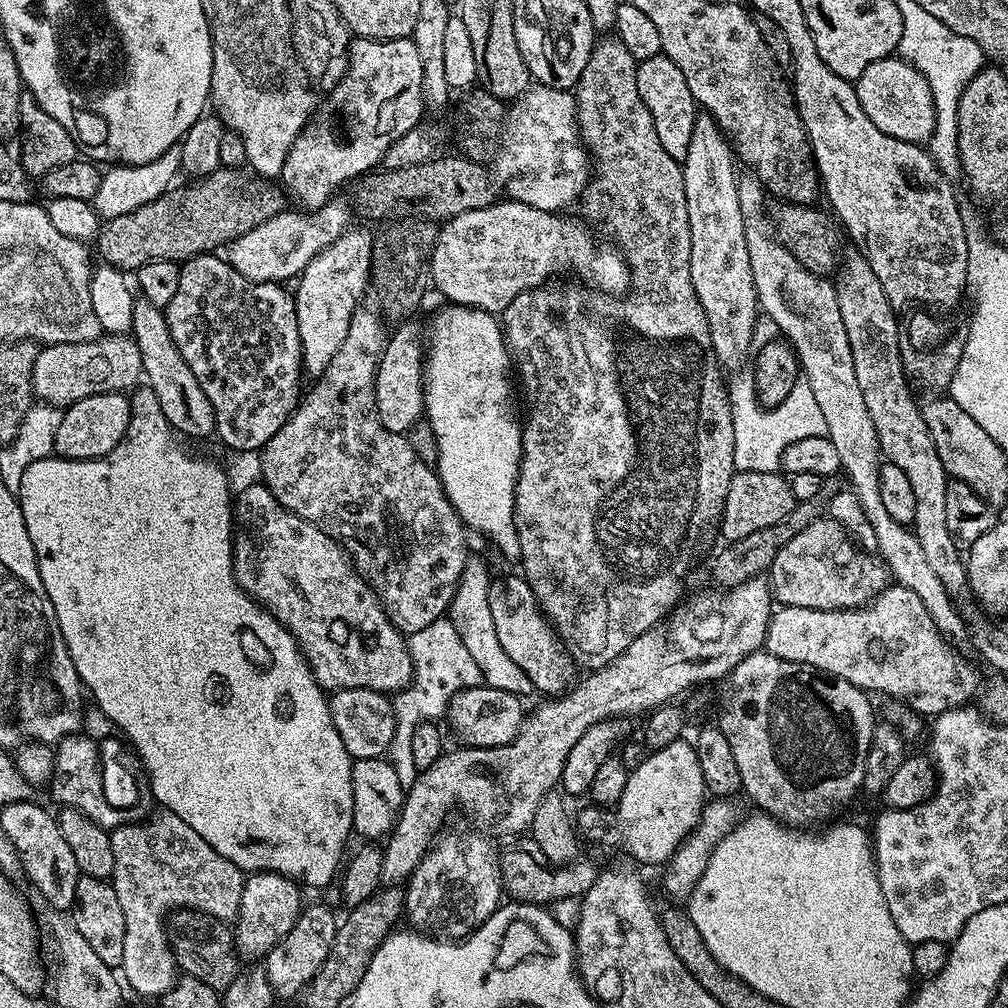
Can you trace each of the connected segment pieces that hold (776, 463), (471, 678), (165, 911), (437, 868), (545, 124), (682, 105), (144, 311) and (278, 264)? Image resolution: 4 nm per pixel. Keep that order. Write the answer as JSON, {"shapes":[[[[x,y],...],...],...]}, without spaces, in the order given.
{"shapes":[[[[744,370],[737,376],[740,377],[730,384],[736,472],[780,472],[783,451],[802,438],[814,438],[812,434],[814,390],[810,390],[808,380],[801,378],[794,382],[794,390],[786,394],[781,404],[765,406],[756,397],[752,371]]],[[[443,616],[430,622],[423,630],[407,635],[408,653],[411,658],[412,681],[406,691],[416,696],[416,724],[431,723],[443,717],[449,702],[463,689],[485,685],[482,670],[462,642],[449,617]]],[[[156,810],[141,824],[125,822],[111,829],[110,846],[114,850],[110,883],[122,905],[122,918],[126,918],[119,967],[123,983],[140,996],[161,998],[177,984],[178,969],[169,937],[160,936],[160,923],[177,910],[195,910],[216,920],[235,921],[240,913],[246,873],[222,858],[178,814],[167,810]]],[[[468,828],[441,831],[408,877],[404,910],[413,929],[436,938],[463,938],[483,926],[500,907],[500,852],[485,833]]],[[[545,84],[529,87],[507,109],[503,140],[496,161],[490,164],[490,175],[507,199],[560,214],[583,197],[590,179],[590,157],[576,125],[575,91]]],[[[666,55],[646,58],[636,65],[638,78],[638,94],[642,102],[646,102],[646,110],[650,110],[650,118],[654,118],[654,131],[658,133],[658,142],[670,158],[683,162],[686,150],[690,150],[690,134],[694,134],[694,122],[698,115],[698,105],[690,94],[690,86],[686,86],[686,78],[682,78],[682,70],[674,66],[672,59]]],[[[140,298],[133,306],[133,322],[130,335],[138,346],[138,354],[142,354],[144,367],[143,379],[147,387],[154,390],[158,397],[158,406],[162,406],[162,414],[166,414],[166,422],[181,437],[212,436],[216,431],[216,415],[214,406],[210,406],[210,398],[198,386],[198,378],[194,378],[194,370],[186,366],[186,358],[178,354],[178,346],[174,346],[174,338],[170,338],[170,326],[167,315],[149,300]]],[[[333,198],[324,207],[311,214],[296,214],[288,216],[281,214],[254,226],[246,234],[242,234],[227,245],[226,259],[238,274],[256,284],[275,284],[288,282],[288,279],[299,277],[309,262],[318,252],[326,250],[341,234],[350,227],[347,203],[339,204],[339,199]]]]}

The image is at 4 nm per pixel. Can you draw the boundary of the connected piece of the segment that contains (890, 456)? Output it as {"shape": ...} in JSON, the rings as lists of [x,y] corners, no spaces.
{"shape":[[[848,246],[842,252],[842,270],[834,276],[836,293],[838,294],[838,310],[842,310],[842,323],[846,325],[846,338],[850,338],[850,354],[854,354],[854,375],[858,378],[858,387],[862,390],[862,399],[866,401],[866,410],[870,410],[870,422],[874,422],[874,430],[878,434],[881,457],[887,463],[898,466],[898,470],[906,473],[906,479],[914,490],[914,518],[910,528],[918,538],[918,546],[922,546],[922,555],[930,565],[930,570],[938,577],[938,582],[948,592],[953,601],[961,602],[968,598],[968,565],[956,539],[950,534],[950,526],[946,526],[946,490],[950,477],[938,458],[938,450],[934,446],[934,438],[930,438],[930,430],[920,413],[921,405],[916,404],[912,392],[908,389],[909,377],[904,375],[902,358],[900,357],[900,324],[897,309],[886,298],[886,290],[882,290],[882,282],[878,282],[878,274],[870,266],[870,262],[861,254],[859,248]]]}

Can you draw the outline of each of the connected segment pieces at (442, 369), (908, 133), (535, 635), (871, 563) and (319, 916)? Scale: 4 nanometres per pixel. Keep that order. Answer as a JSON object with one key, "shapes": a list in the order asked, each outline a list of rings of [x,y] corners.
{"shapes":[[[[449,303],[444,307],[448,308],[442,309],[432,320],[432,345],[430,343],[427,345],[424,361],[424,416],[438,438],[438,458],[434,465],[436,474],[446,490],[446,498],[450,498],[465,529],[472,531],[473,528],[474,531],[481,532],[506,559],[519,561],[521,554],[520,539],[516,529],[516,479],[520,473],[520,456],[524,451],[522,450],[522,424],[518,416],[516,420],[515,414],[512,413],[512,400],[508,397],[512,392],[512,384],[514,388],[513,377],[512,380],[508,377],[510,374],[513,375],[514,365],[511,356],[508,355],[508,346],[504,342],[504,330],[501,321],[493,313],[468,308],[465,304]]],[[[891,56],[872,62],[855,81],[854,87],[862,110],[884,134],[912,144],[927,143],[932,136],[936,125],[933,95],[925,76],[907,60]]],[[[521,575],[495,579],[489,588],[488,605],[498,640],[508,657],[528,676],[533,689],[544,696],[563,695],[575,683],[578,666],[563,641],[540,609],[532,585]]],[[[821,518],[810,522],[797,537],[790,538],[790,541],[778,550],[768,571],[768,581],[775,601],[783,607],[792,605],[802,606],[803,609],[836,610],[859,606],[878,595],[883,588],[888,587],[890,573],[887,564],[879,555],[861,550],[853,543],[843,525],[831,518]]],[[[312,904],[303,909],[294,922],[290,934],[282,938],[263,957],[262,967],[270,986],[276,991],[277,997],[299,997],[304,988],[322,970],[322,962],[326,962],[326,954],[330,954],[330,946],[334,946],[334,934],[338,927],[338,916],[335,916],[324,904]]]]}

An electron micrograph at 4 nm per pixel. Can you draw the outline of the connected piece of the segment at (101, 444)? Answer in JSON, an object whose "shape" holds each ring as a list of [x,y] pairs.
{"shape":[[[107,392],[82,398],[63,409],[58,430],[54,434],[55,455],[65,460],[97,460],[122,442],[132,417],[132,401],[125,393]]]}

